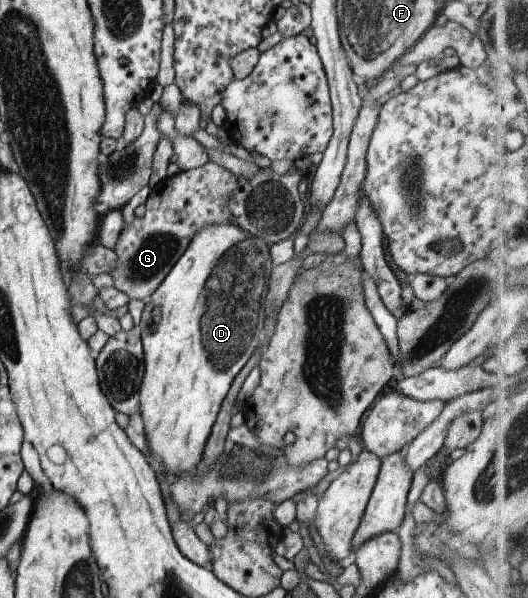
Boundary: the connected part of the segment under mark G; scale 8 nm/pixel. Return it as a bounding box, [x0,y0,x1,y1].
[110,161,238,300]

